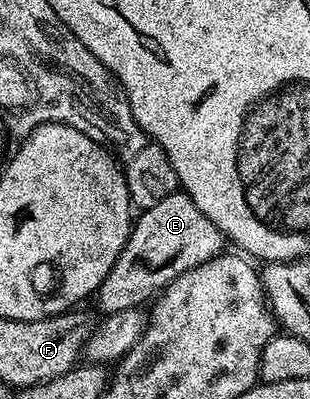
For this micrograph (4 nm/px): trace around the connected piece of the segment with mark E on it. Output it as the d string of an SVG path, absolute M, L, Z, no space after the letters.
M174 189L170 195L165 195L162 199L161 196L154 198L151 207L142 210L136 216L124 249L119 253L115 265L111 265L111 273L107 273L105 280L96 289L95 300L97 299L97 307L101 310L100 314L107 316L119 313L123 309L148 304L150 300L160 295L171 281L175 281L175 277L222 254L224 247L221 246L226 246L226 243L227 240L221 230L211 225L211 221L207 221L203 213L199 213L199 205L195 205L195 201L191 201L191 197L184 191Z

